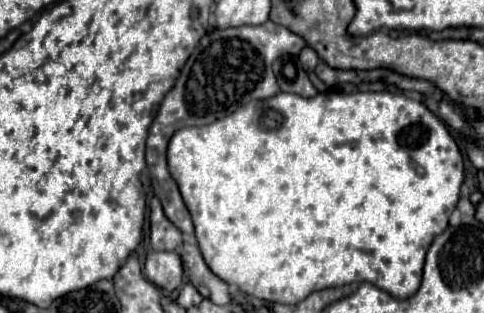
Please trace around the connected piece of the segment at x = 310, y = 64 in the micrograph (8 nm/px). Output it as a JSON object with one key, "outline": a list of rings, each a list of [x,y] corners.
{"outline":[[[305,47],[305,49],[299,53],[299,63],[303,65],[303,69],[307,69],[307,73],[313,73],[313,71],[315,71],[317,61],[319,61],[317,53],[315,53],[313,49],[309,49],[309,47]]]}

